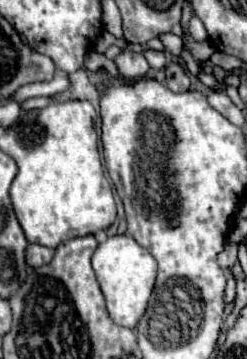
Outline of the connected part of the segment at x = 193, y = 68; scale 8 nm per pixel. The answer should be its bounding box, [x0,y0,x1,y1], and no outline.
[180,45,202,76]

